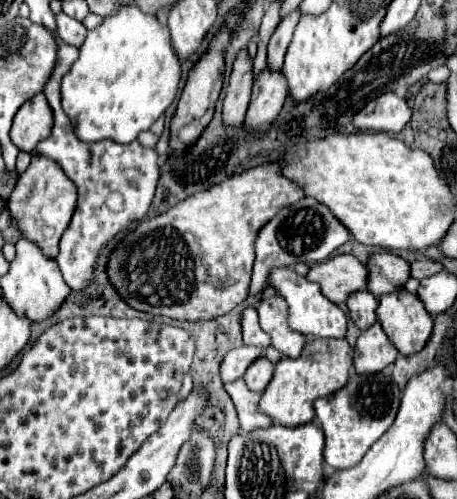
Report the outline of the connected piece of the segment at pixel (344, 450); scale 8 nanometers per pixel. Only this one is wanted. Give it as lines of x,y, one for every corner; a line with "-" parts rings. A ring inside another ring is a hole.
351,372
343,390
337,390
331,396
319,398
315,402
315,416
325,434
325,464
335,470
353,468
361,462
365,452
377,442
387,428
391,428
395,414
399,410
401,392
395,380
383,372
377,374
357,374

